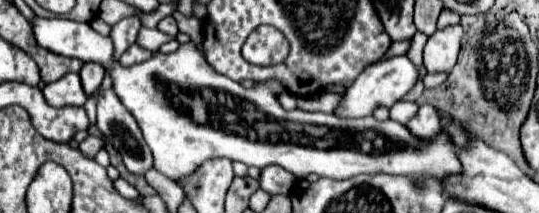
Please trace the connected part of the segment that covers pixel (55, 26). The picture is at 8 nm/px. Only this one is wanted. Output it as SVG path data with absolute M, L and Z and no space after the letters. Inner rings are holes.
M37 19L33 23L33 31L35 31L35 39L39 39L39 45L65 55L65 57L77 57L83 63L99 63L103 65L103 69L111 75L113 79L113 91L119 95L121 103L129 109L129 113L137 119L143 137L149 145L149 149L153 151L153 159L155 159L155 169L161 171L163 175L167 175L169 179L177 181L183 175L193 173L203 161L213 159L213 157L227 157L231 161L241 161L245 165L253 165L253 167L265 167L265 165L283 165L287 171L295 173L297 179L305 179L309 173L317 173L319 177L329 177L329 179L349 179L351 175L359 175L359 173L369 173L369 175L377 175L377 173L387 173L387 175L419 175L419 177L433 177L433 179L447 179L449 175L457 175L463 171L463 165L455 153L455 143L451 141L451 137L447 133L437 133L431 139L421 139L417 135L413 135L405 125L387 119L387 121L377 121L375 117L361 117L361 119L345 119L345 117L337 117L337 115L325 115L325 113L307 113L307 111L285 111L275 93L283 91L283 87L277 81L267 81L267 83L257 83L253 89L245 89L241 87L237 81L217 73L215 69L211 69L211 65L205 61L205 57L199 53L195 41L183 43L179 45L177 51L163 55L163 53L153 53L151 59L131 65L131 69L123 67L113 55L115 55L115 47L111 37L103 37L97 31L91 29L89 23L79 23L79 21L69 21L69 19ZM169 85L177 85L181 91L197 91L201 87L211 87L215 91L223 91L231 97L235 97L237 101L247 101L255 107L255 115L247 115L247 113L239 113L239 129L235 129L237 133L227 133L225 129L213 129L211 125L199 125L193 121L191 115L183 113L181 107L167 99L167 89Z

